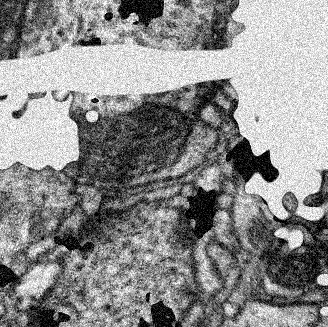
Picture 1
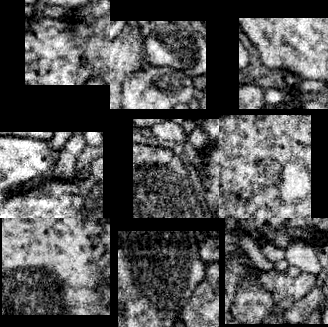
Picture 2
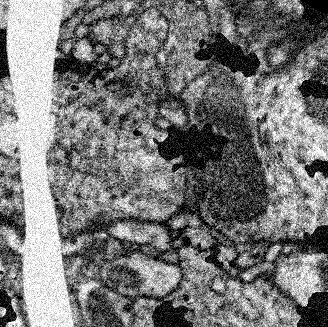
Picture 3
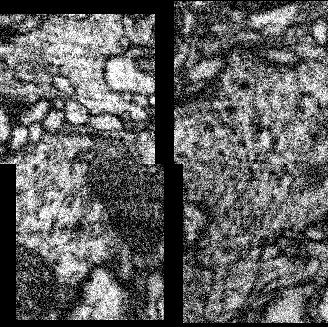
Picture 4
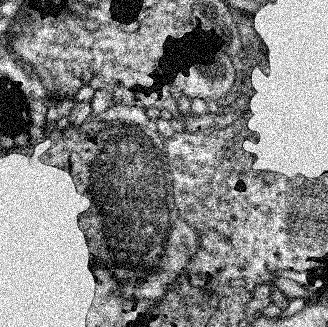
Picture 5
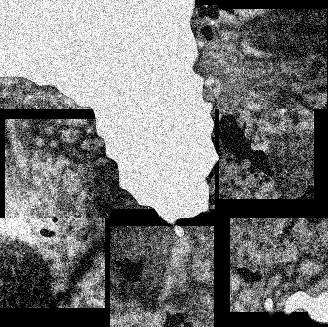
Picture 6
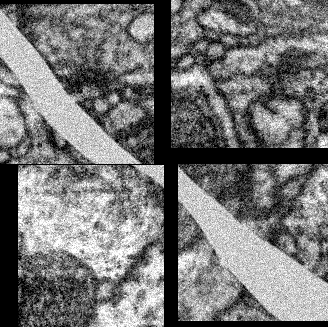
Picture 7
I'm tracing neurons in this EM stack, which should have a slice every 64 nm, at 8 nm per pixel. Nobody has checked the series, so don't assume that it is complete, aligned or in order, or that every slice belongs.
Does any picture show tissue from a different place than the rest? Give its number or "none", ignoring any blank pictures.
none

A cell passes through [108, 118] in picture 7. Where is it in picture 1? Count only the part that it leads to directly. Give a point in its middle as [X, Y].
[206, 182]

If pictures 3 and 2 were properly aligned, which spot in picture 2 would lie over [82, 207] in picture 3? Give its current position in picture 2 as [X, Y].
[228, 128]

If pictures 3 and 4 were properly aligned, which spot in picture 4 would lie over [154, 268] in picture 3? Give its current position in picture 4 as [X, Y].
[128, 82]

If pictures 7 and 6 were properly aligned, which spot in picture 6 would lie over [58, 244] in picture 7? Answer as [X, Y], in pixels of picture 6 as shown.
[8, 228]

